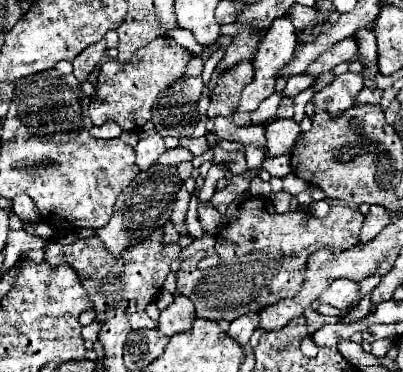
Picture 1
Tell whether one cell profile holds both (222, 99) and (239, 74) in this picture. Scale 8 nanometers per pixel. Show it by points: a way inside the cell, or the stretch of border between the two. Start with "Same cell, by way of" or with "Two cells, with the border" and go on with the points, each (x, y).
Same cell, by way of (237, 87)

